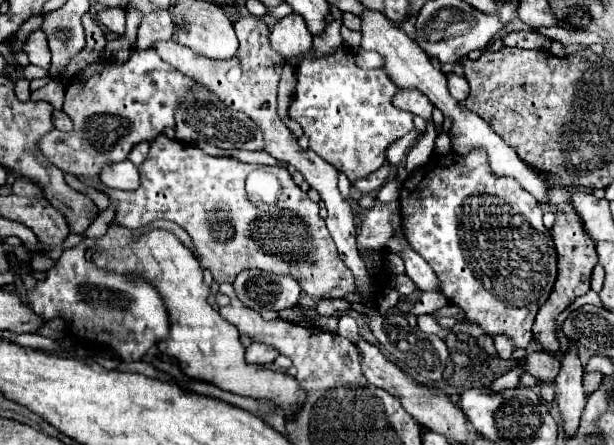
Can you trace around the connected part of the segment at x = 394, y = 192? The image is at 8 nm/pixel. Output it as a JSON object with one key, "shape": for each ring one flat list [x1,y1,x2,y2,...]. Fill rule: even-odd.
{"shape":[[387,182,379,192,377,192,377,198,381,202,391,202,399,196,399,188,395,188,395,182]]}

